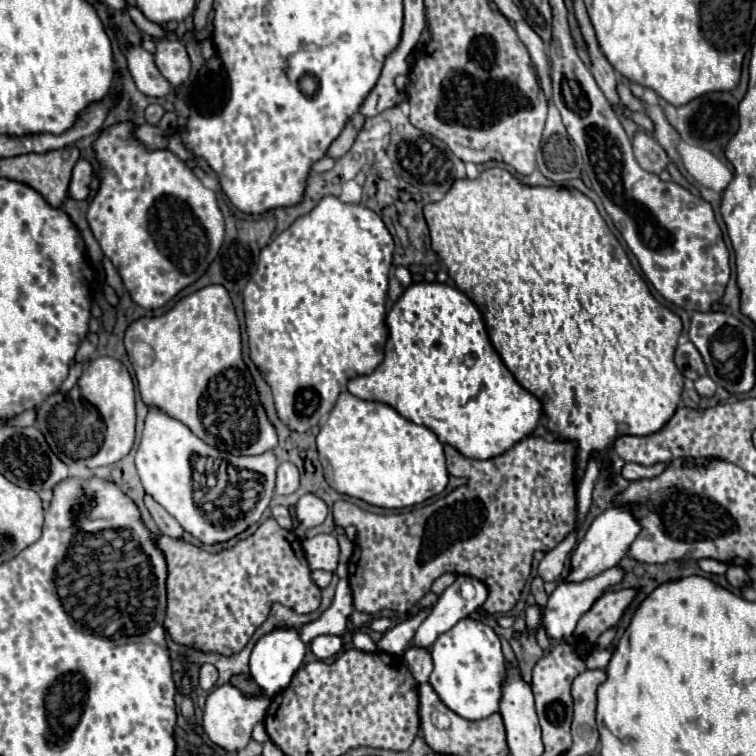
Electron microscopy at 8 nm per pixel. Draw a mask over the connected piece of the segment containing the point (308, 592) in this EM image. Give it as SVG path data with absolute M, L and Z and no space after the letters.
M274 518L262 522L248 540L220 554L208 554L202 548L184 540L170 540L168 536L160 536L156 542L168 562L168 612L164 628L178 644L232 656L264 624L274 602L298 614L314 612L312 603L317 603L319 608L321 590L311 579L302 544L296 544L296 534L280 528Z

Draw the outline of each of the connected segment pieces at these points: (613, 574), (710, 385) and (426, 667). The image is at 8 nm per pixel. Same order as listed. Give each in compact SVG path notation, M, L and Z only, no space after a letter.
M614 566L614 568L608 568L604 572L600 572L598 576L594 578L588 578L588 580L582 580L582 582L562 582L558 584L558 588L550 594L548 598L548 604L544 608L544 612L540 614L538 606L530 606L526 610L526 622L528 622L528 628L530 630L536 630L540 624L546 628L548 636L554 638L554 640L562 640L562 638L570 638L574 634L574 628L578 624L578 620L594 606L594 602L612 586L620 584L622 578L626 576L624 568L620 566Z
M700 376L698 380L694 380L694 390L704 398L712 398L716 394L716 384L714 380L710 380L710 376Z
M410 648L404 654L404 660L410 668L410 674L414 676L416 684L424 684L432 672L432 664L430 664L430 652L424 648Z

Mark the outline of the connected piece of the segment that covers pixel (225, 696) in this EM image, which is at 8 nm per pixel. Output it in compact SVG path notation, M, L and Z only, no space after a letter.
M224 684L220 688L216 688L208 700L206 700L206 706L204 706L204 716L202 716L202 726L204 726L204 732L208 734L208 738L232 752L232 750L240 750L244 748L248 742L250 742L250 736L252 736L252 728L254 724L262 722L266 718L266 710L268 710L268 704L270 700L266 696L258 696L258 698L246 698L238 688L234 688L232 684Z

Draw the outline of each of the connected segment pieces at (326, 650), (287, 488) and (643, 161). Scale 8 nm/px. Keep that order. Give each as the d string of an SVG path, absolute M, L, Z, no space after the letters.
M322 634L310 642L310 648L312 648L312 654L316 658L328 660L344 648L344 638L336 636L336 634Z
M282 462L276 476L276 494L292 494L300 486L298 468L292 462Z
M638 132L632 140L632 146L634 146L634 156L638 160L638 164L646 170L646 172L652 172L652 174L660 174L662 170L666 170L670 158L668 154L664 152L664 148L648 134L644 132Z

